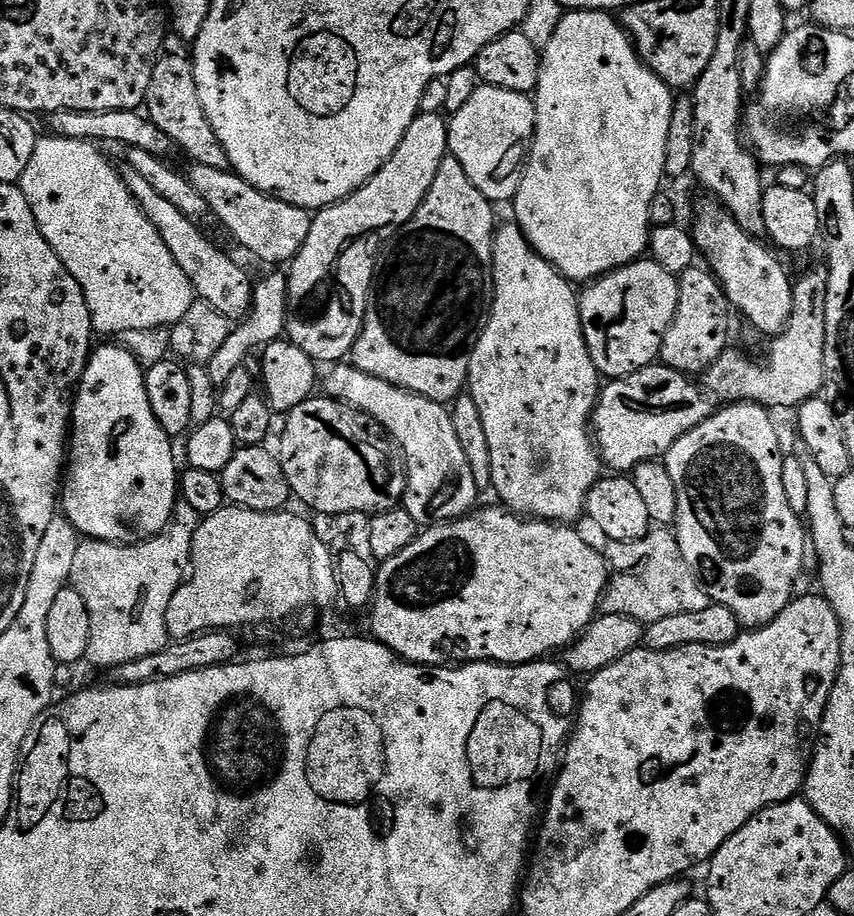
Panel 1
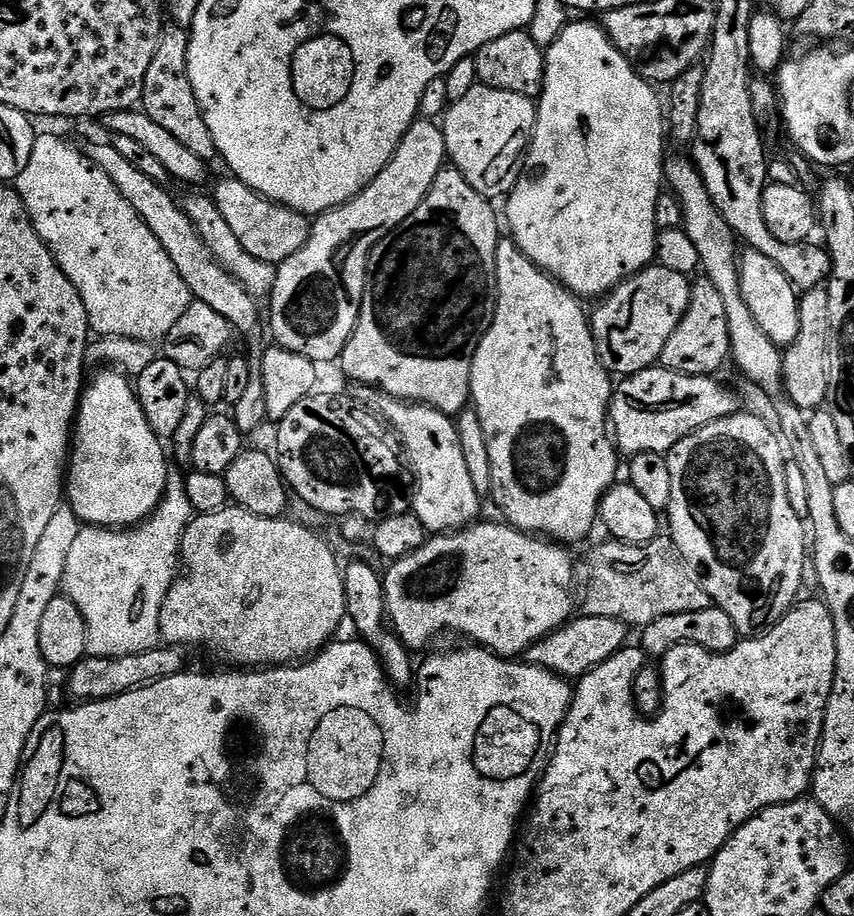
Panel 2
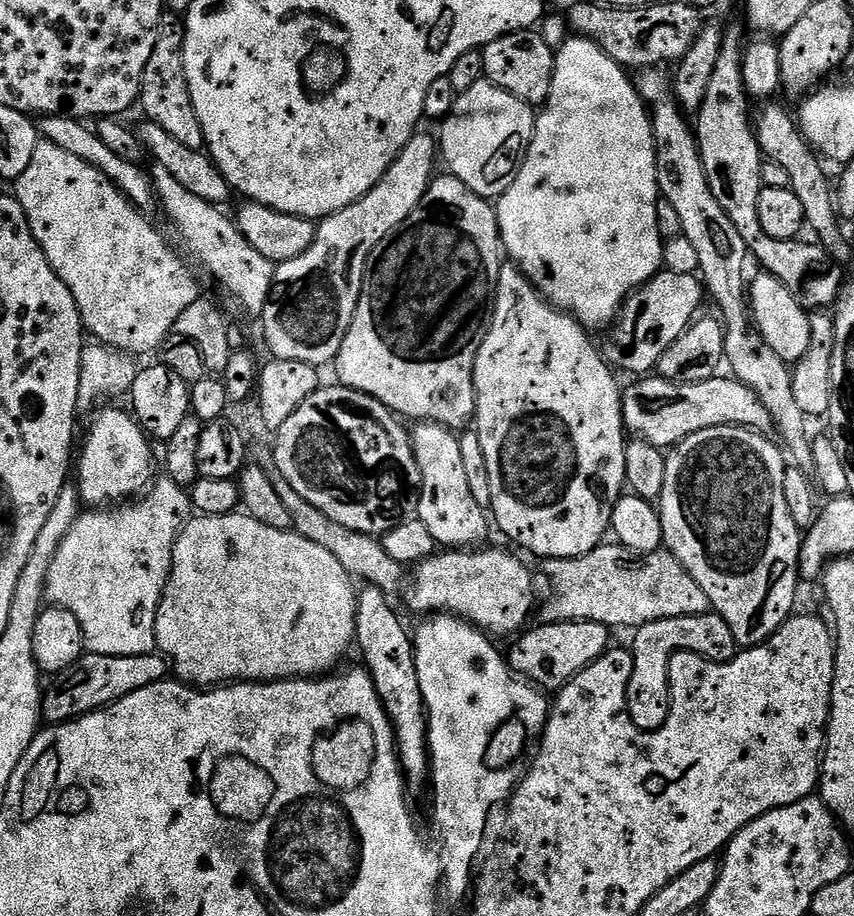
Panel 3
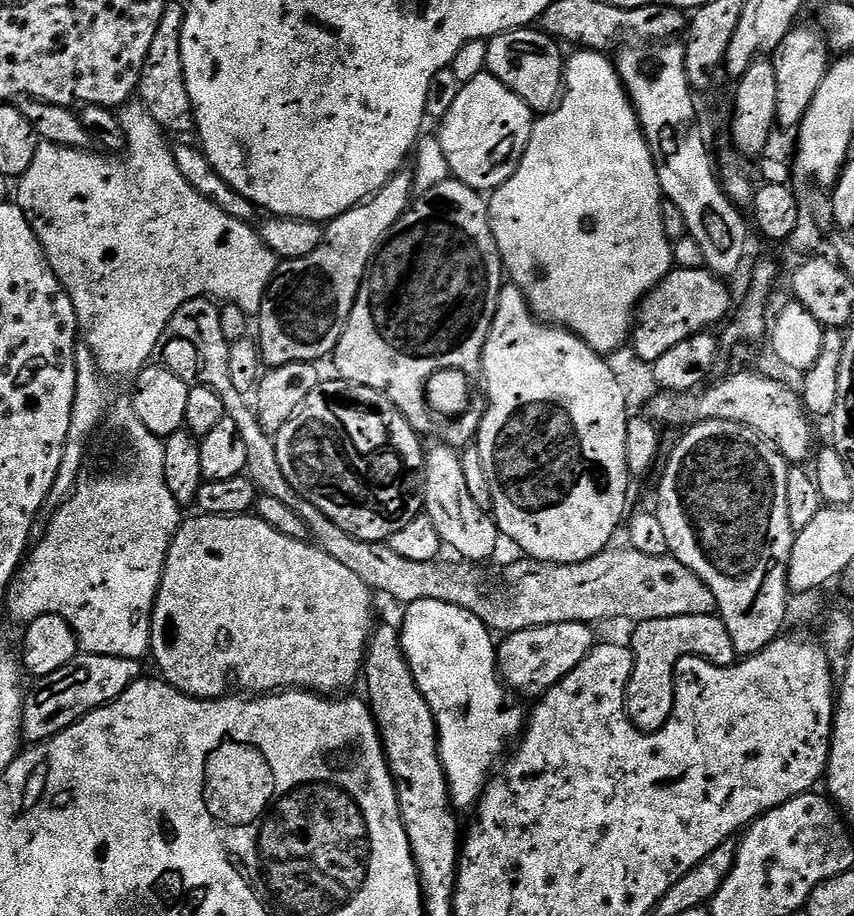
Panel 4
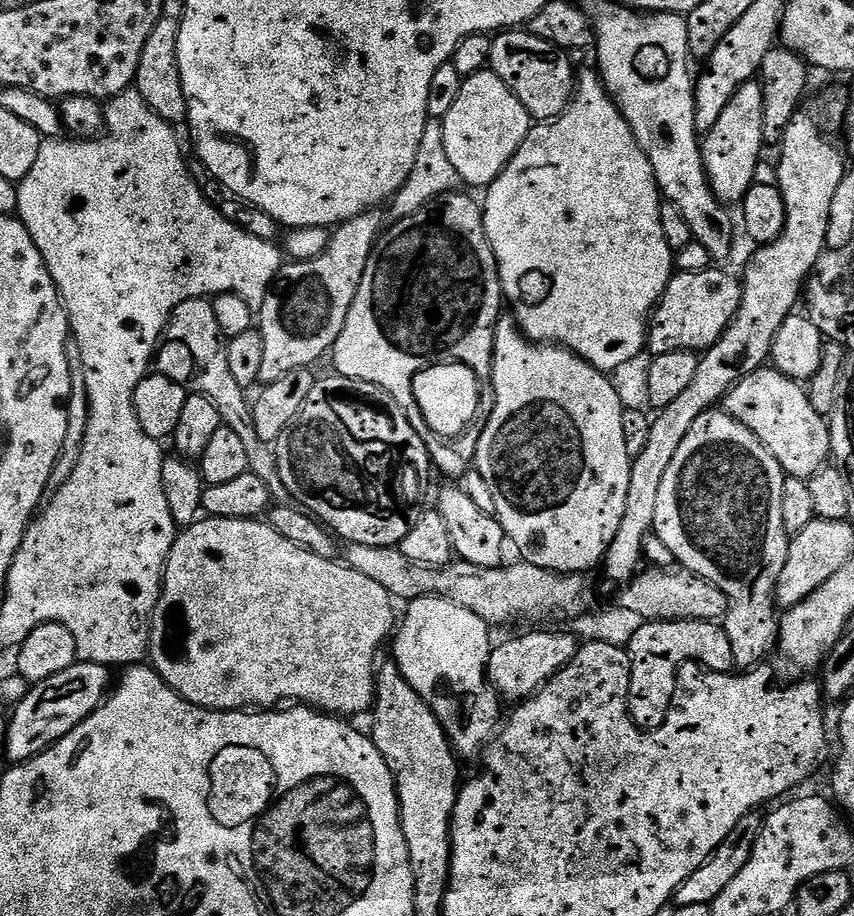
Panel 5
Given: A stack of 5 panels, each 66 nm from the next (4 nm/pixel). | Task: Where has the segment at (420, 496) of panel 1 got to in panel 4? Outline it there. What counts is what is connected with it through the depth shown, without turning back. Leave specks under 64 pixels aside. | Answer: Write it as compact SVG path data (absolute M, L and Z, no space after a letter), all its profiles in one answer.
M437 443L435 447L429 450L428 457L426 452L422 460L423 511L430 522L434 522L434 530L438 530L441 545L445 549L453 548L460 555L457 557L468 562L485 562L502 544L500 529L496 527L496 521L486 511L485 505L471 496L470 486L463 473L461 453L442 443Z

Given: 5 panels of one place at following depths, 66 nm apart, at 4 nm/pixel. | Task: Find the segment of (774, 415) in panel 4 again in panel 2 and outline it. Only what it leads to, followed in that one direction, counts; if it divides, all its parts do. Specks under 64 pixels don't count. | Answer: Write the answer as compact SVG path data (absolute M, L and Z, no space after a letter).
M653 366L633 376L625 376L615 385L612 400L608 403L610 432L614 443L625 457L631 458L647 452L671 452L673 446L682 442L690 434L697 432L702 426L710 426L710 422L718 422L727 416L741 411L742 404L728 388L723 388L718 379L709 376L694 376L678 373L670 368Z

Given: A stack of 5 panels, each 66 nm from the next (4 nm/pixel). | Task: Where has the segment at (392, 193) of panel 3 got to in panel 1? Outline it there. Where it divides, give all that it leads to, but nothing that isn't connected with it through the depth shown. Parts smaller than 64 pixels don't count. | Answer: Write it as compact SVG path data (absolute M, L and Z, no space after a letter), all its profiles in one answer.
M421 112L420 115L414 118L414 122L410 122L410 130L406 130L402 142L398 142L398 150L394 150L394 154L384 163L382 170L378 170L378 174L374 174L374 178L367 180L363 188L353 192L345 200L339 200L338 203L331 204L328 208L321 208L313 215L310 238L306 238L302 250L296 255L296 259L292 261L286 272L288 277L288 317L284 327L287 339L291 340L294 346L298 346L298 350L306 350L306 354L310 354L312 360L319 362L321 365L328 364L327 366L332 366L343 361L351 353L352 347L356 345L356 340L359 338L364 325L364 315L368 309L368 293L372 290L372 278L376 274L376 265L378 263L377 253L392 239L392 235L399 228L406 226L406 222L410 222L410 218L414 218L418 206L422 206L422 202L430 190L430 185L433 184L434 178L438 174L438 166L442 166L444 157L447 155L449 155L448 120L438 112L434 114Z

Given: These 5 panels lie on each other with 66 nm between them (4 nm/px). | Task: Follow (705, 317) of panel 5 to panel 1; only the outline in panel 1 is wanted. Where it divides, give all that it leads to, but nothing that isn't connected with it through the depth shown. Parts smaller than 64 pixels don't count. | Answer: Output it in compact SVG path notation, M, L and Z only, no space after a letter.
M641 258L635 260L633 264L627 264L621 268L616 268L613 272L608 272L605 276L601 276L589 283L585 292L579 293L580 297L580 317L582 318L582 334L586 338L586 346L590 350L590 358L594 362L594 366L599 370L601 377L619 378L629 376L638 370L642 370L646 366L657 363L660 359L660 351L662 350L662 342L666 330L670 330L670 322L674 322L674 314L678 310L680 303L678 302L678 286L680 281L672 272L662 270L662 266L658 266L658 262L654 262L651 258Z

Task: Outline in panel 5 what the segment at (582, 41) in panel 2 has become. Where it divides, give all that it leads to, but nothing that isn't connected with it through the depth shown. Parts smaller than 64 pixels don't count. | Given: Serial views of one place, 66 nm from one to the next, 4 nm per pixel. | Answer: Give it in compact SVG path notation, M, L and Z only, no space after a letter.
M595 71L579 73L572 103L568 105L568 109L555 120L537 123L530 129L522 146L514 154L514 158L510 158L506 170L498 174L494 183L487 185L487 192L488 197L482 200L484 229L486 238L494 250L504 299L509 305L512 303L513 314L511 315L514 317L517 329L533 342L555 344L568 349L569 352L581 356L584 361L605 374L612 374L624 362L641 355L648 343L648 326L656 310L656 303L662 298L666 286L674 275L674 253L666 242L666 234L662 234L660 221L662 197L654 178L654 170L642 146L638 146L626 118L618 110L618 106L609 96L607 88Z

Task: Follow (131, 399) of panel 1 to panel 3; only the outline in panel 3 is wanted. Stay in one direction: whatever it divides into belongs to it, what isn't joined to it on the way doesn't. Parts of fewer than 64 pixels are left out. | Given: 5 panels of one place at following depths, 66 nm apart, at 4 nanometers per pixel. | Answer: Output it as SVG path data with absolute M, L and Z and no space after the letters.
M108 406L95 413L96 421L84 440L84 449L81 452L79 449L78 452L80 499L88 506L108 506L113 502L139 497L154 480L151 448L153 445L149 437L131 411L124 409L123 412L116 407L120 406Z

